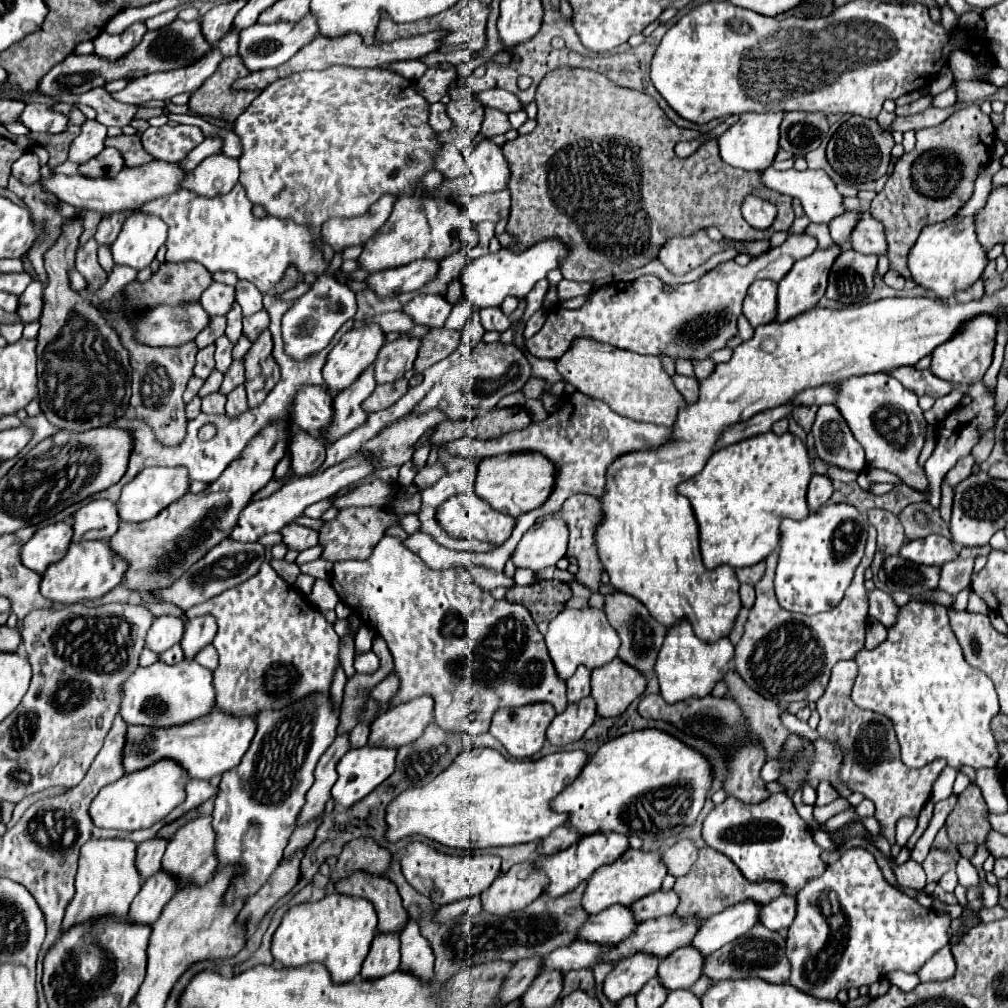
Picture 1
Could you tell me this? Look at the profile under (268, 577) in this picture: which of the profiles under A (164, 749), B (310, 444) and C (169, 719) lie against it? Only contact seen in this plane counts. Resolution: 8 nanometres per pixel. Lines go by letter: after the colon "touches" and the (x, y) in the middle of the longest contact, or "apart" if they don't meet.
A: touches (232, 715)
B: apart
C: touches (214, 688)

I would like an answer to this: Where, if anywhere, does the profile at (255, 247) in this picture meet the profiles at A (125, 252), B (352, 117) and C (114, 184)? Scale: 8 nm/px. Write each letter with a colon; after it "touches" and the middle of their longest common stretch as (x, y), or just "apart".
A: touches (160, 218)
B: touches (290, 220)
C: touches (161, 196)

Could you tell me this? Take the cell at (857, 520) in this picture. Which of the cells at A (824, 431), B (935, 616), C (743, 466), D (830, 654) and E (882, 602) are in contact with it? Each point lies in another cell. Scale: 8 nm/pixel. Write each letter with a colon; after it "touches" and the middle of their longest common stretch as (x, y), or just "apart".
A: apart
B: apart
C: touches (780, 523)
D: touches (823, 610)
E: apart

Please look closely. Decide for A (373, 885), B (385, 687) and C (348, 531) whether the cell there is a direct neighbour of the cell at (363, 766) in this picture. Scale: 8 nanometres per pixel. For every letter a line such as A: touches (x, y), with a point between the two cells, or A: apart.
A: apart
B: apart
C: apart

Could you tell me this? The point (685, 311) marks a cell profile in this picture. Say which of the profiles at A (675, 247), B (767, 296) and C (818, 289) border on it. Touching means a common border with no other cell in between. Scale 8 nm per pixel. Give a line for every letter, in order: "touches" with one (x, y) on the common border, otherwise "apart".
A: touches (763, 252)
B: touches (750, 285)
C: touches (794, 263)

